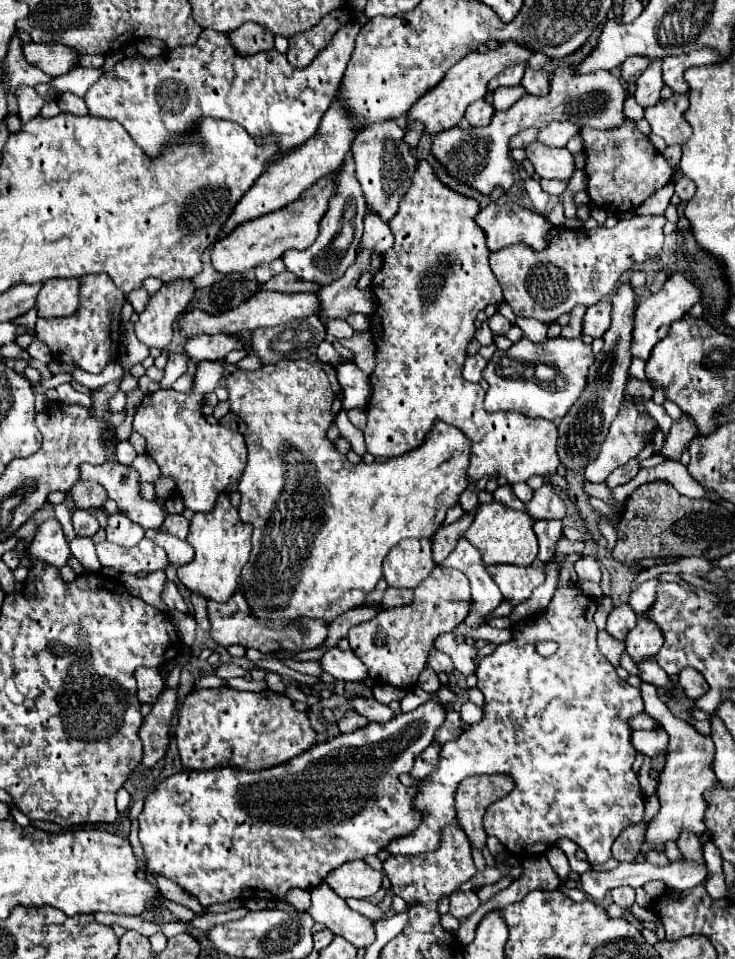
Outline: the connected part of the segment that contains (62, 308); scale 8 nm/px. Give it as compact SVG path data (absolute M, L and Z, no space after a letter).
M52 278L44 282L40 296L36 298L38 316L58 318L74 314L78 308L78 278Z

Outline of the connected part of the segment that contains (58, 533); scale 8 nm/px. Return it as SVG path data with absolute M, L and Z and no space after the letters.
M46 520L38 528L32 544L28 546L28 556L34 560L52 564L56 568L62 568L66 564L70 556L70 548L58 520Z

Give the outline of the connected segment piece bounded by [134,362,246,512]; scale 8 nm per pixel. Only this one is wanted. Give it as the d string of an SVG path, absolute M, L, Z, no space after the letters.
M200 362L200 366L196 368L194 390L190 394L180 394L176 390L158 390L154 394L144 396L144 400L138 406L136 416L134 416L134 430L146 440L146 454L154 458L162 476L170 476L176 482L176 494L182 498L184 508L190 508L194 512L212 510L218 494L222 490L226 490L228 484L232 484L240 478L240 472L244 470L244 464L246 464L244 436L226 426L210 426L200 412L202 396L206 392L212 392L218 386L222 374L224 374L224 370L222 370L220 362Z

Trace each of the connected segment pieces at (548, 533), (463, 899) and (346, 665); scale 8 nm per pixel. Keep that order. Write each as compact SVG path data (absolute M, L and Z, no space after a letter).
M536 520L534 532L536 532L538 544L540 544L538 558L544 564L548 564L548 560L552 560L552 556L554 556L556 540L562 534L562 520Z
M458 890L450 896L450 914L456 918L470 916L472 912L476 912L478 906L480 906L480 900L478 900L476 892L472 892L472 890L468 890L468 892Z
M330 648L322 656L320 664L324 672L332 674L336 680L342 680L342 682L362 682L368 678L362 660L352 650L342 652L340 648Z

